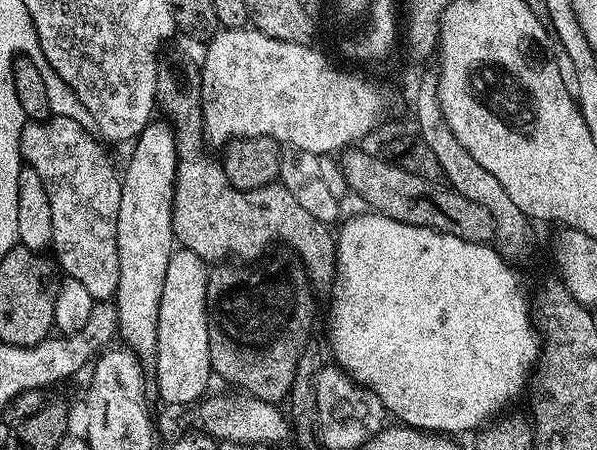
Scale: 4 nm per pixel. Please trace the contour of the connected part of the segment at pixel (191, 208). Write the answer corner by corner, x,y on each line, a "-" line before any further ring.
161,62
158,69
156,102
159,110
161,112
164,110
163,118
171,123
173,131
176,132
176,184
172,202
172,234
175,242
183,250
198,253
198,257
206,261
256,261
271,243
285,243
286,246
296,250
297,257
301,259
297,260
317,288
318,286
331,288
336,277
336,235
332,231
333,228
310,217
310,213
306,213
306,209
298,205
294,193
290,193
290,189
286,189
279,181
249,191
238,190
226,177
223,162
219,158
211,159
204,152
206,140
200,108
199,66
195,62
193,64

